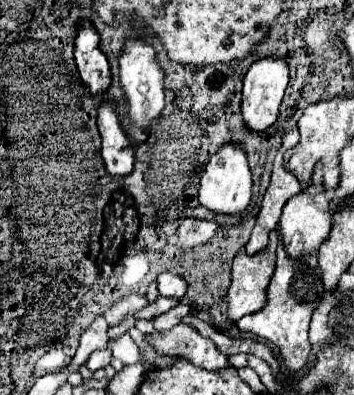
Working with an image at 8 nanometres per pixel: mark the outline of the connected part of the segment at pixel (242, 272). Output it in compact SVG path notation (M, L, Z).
M270 233L270 243L262 253L256 253L254 257L246 257L246 251L240 249L240 253L232 261L232 283L228 287L228 319L236 323L244 315L252 315L260 309L264 309L268 297L266 289L270 285L270 279L276 269L276 247L278 247L278 233Z

